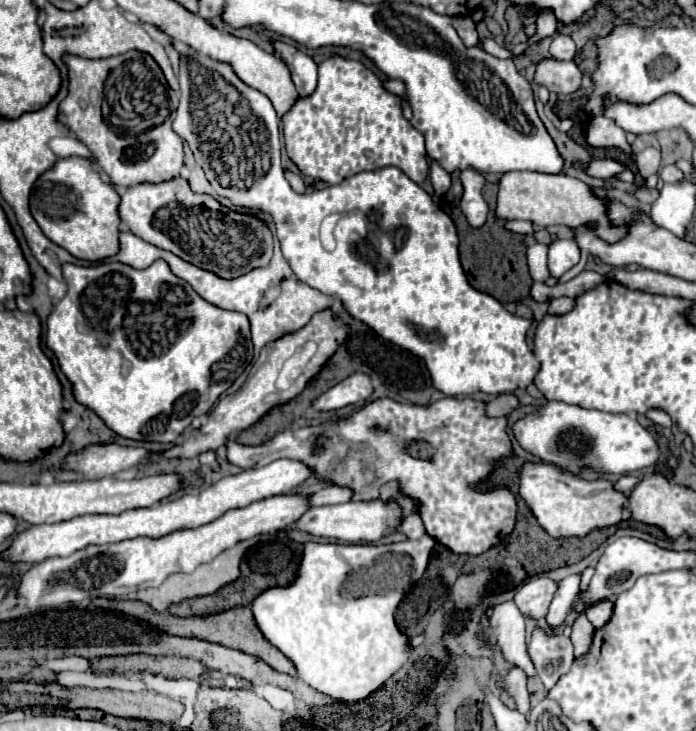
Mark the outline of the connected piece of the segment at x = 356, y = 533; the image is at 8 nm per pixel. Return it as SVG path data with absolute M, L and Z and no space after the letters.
M349 501L341 505L311 507L297 523L295 529L311 533L315 537L329 537L343 543L375 543L385 535L391 535L401 525L401 507L395 501Z

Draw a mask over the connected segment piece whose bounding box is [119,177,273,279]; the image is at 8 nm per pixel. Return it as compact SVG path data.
M181 177L129 187L119 201L119 219L130 233L147 243L167 249L223 279L233 279L255 267L265 267L273 257L273 233L267 239L263 235L257 237L251 227L237 223L237 213L223 209L223 205L209 195L193 193Z

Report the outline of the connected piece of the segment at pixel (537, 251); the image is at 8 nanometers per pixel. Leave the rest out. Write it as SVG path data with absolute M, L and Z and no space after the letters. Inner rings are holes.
M533 233L525 235L525 245L527 245L527 261L529 261L529 271L531 271L533 281L545 281L549 277L547 245L539 243Z

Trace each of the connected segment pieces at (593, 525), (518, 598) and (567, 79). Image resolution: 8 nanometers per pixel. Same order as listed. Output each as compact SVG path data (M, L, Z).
M525 461L519 469L519 495L551 537L583 537L593 529L617 525L621 521L623 503L627 501L627 495L617 493L611 481L585 481L557 471L549 463L531 461Z
M535 575L527 579L515 595L515 605L523 615L531 615L535 619L541 619L547 615L547 607L551 603L551 597L557 589L557 583L551 581L545 575Z
M555 59L537 61L535 83L551 93L571 95L581 83L581 71L571 63L557 63Z

